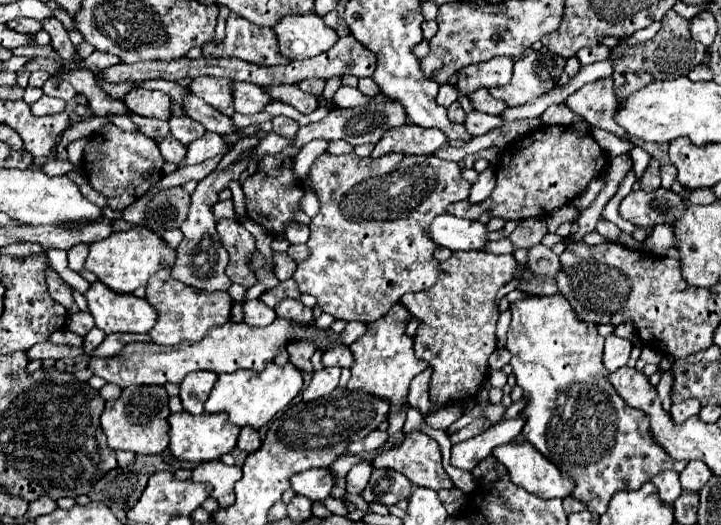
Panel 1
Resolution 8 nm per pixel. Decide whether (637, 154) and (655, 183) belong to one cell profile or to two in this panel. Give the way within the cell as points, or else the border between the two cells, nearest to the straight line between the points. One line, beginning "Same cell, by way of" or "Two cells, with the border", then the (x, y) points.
Two cells, with the border (638, 182), (641, 180), (642, 174), (644, 174), (644, 172), (649, 168), (652, 159)

